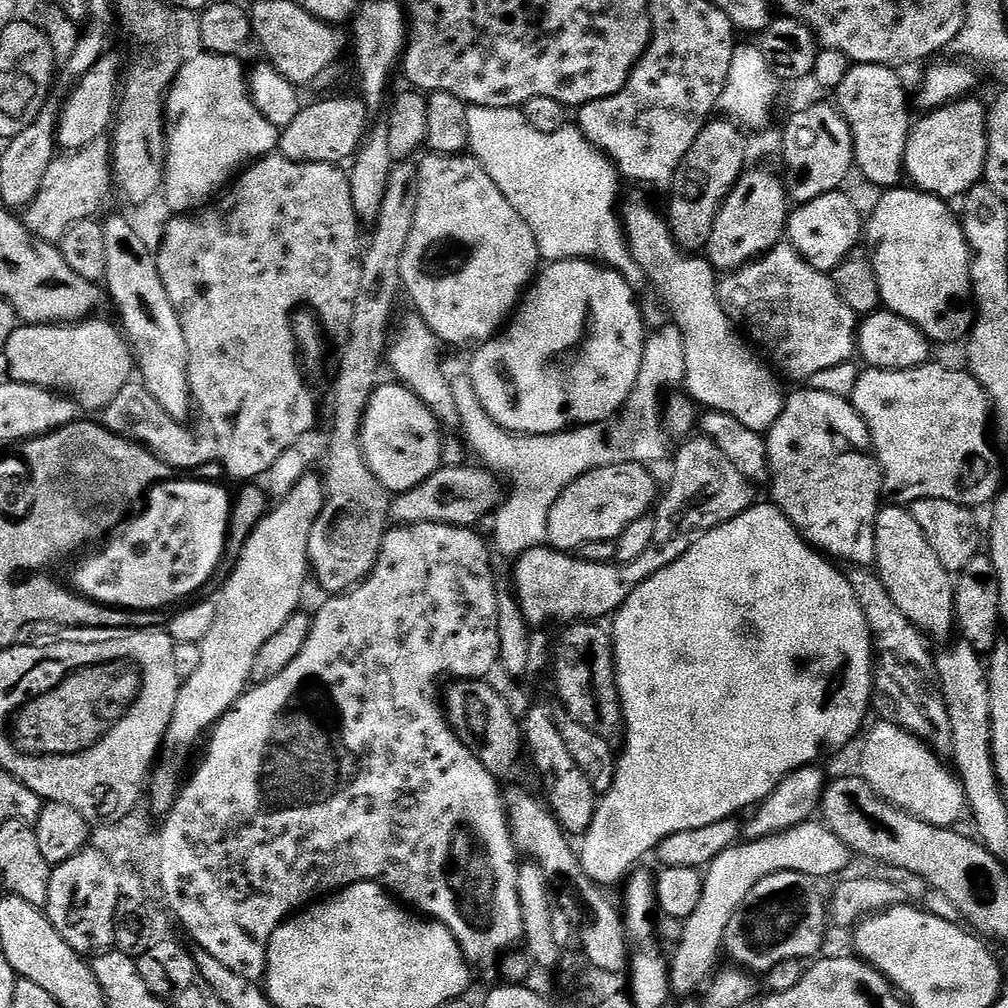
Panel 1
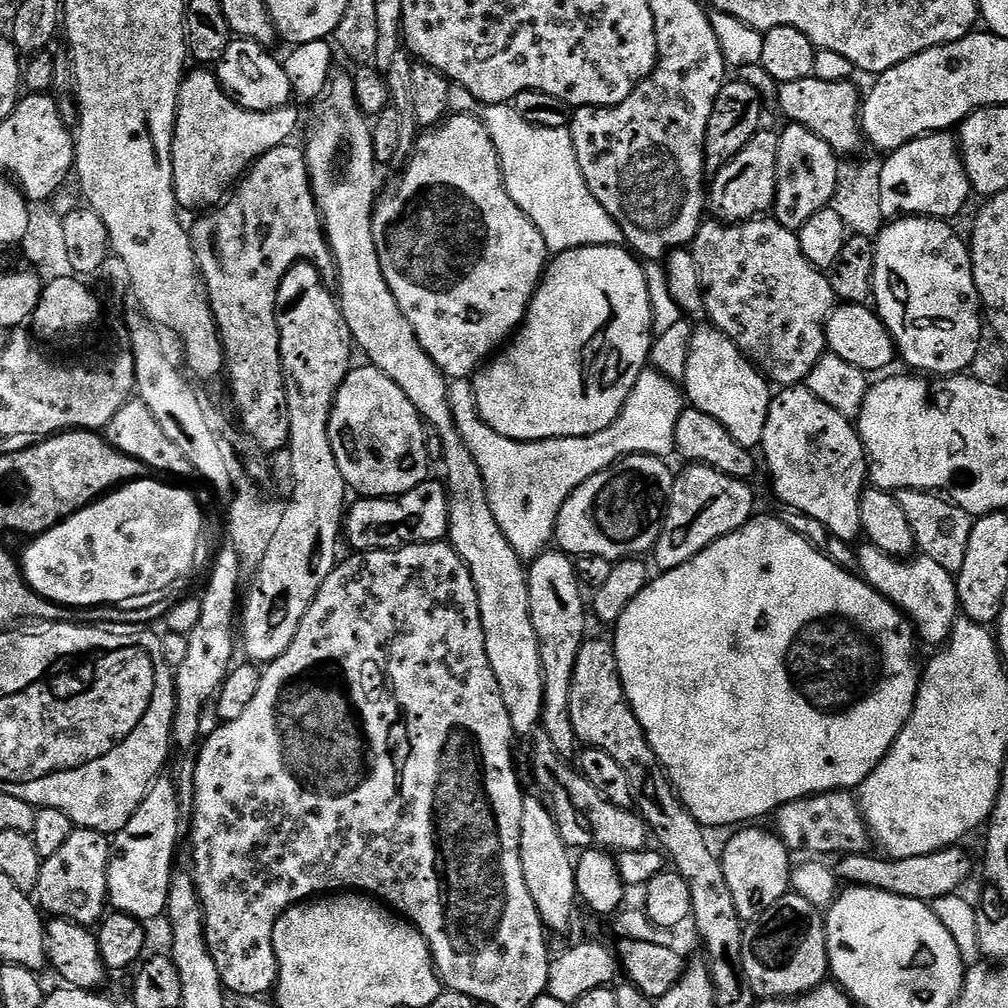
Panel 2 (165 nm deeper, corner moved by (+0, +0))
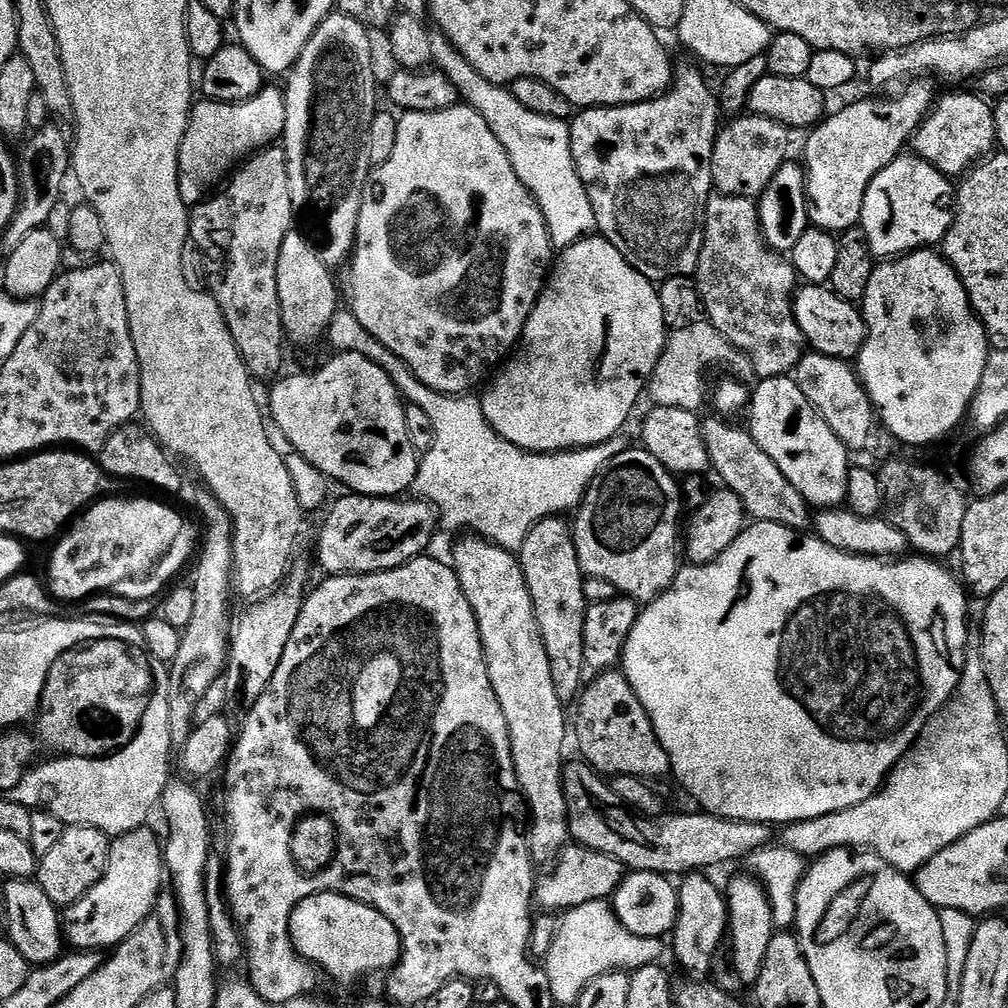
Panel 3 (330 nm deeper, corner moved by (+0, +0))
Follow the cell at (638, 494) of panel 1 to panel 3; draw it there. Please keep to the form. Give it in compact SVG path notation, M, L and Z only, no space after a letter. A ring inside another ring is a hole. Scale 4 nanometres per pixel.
M632 446L618 454L594 478L579 508L575 509L572 533L578 550L578 562L585 576L603 578L616 587L617 593L629 600L647 602L656 600L674 582L676 566L676 527L680 524L680 488L677 477L645 452L643 447Z

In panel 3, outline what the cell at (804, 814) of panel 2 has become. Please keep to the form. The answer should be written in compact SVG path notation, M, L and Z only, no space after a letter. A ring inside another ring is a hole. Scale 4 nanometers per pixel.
M576 758L573 764L572 761L565 763L562 779L568 807L569 837L584 848L618 858L625 869L633 872L657 872L659 876L680 878L689 872L709 870L708 868L716 868L719 864L732 864L735 860L743 861L750 853L769 847L774 840L773 829L767 824L727 820L721 816L710 816L703 810L695 810L689 816L637 816L620 801L618 794L614 794L611 783L580 758Z

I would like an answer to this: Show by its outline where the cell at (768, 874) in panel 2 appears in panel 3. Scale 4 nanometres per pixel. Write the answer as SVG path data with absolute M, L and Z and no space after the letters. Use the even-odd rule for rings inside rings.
M751 874L736 876L726 884L728 901L728 931L730 944L732 940L732 966L736 976L742 983L754 986L758 982L758 974L762 974L762 962L766 962L766 950L777 931L774 914L770 906L770 898L764 885Z

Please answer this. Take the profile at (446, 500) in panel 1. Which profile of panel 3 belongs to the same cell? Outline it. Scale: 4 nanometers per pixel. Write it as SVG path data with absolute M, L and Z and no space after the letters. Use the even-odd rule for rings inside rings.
M344 494L344 497L333 506L327 509L328 517L324 520L324 525L320 528L320 537L316 540L316 556L320 559L320 564L325 568L328 576L342 576L345 574L359 574L361 572L385 572L391 568L402 566L410 562L416 556L423 556L429 551L428 547L432 544L432 535L438 532L438 513L435 508L426 500L411 498L377 498L375 496L357 496L355 494Z

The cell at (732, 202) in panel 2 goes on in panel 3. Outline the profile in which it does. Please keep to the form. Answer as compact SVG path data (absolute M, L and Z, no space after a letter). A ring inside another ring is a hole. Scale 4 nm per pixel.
M751 114L741 115L725 123L716 134L712 155L712 183L722 196L758 198L770 186L770 178L789 159L789 129L770 118Z

